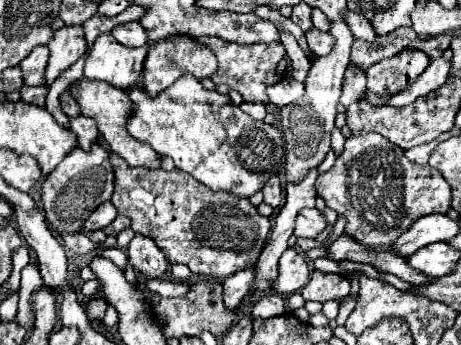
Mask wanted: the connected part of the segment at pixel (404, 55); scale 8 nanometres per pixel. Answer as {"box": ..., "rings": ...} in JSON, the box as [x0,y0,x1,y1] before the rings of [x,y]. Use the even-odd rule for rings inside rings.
{"box":[367,49,429,105],"rings":[[[419,49],[401,51],[401,55],[393,55],[391,59],[383,59],[375,63],[375,67],[367,69],[367,101],[375,105],[383,105],[383,99],[397,91],[407,89],[429,65],[429,57]]]}

